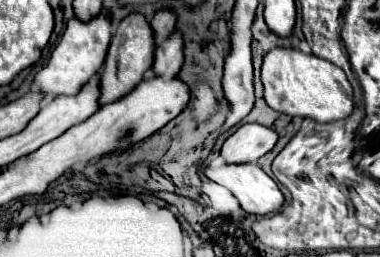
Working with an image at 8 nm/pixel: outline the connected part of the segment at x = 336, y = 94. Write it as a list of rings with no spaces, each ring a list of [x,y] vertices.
[[[273,47],[263,57],[261,81],[265,85],[265,101],[279,113],[293,117],[311,117],[319,123],[329,123],[347,117],[353,111],[353,89],[345,73],[315,55],[293,47]]]

